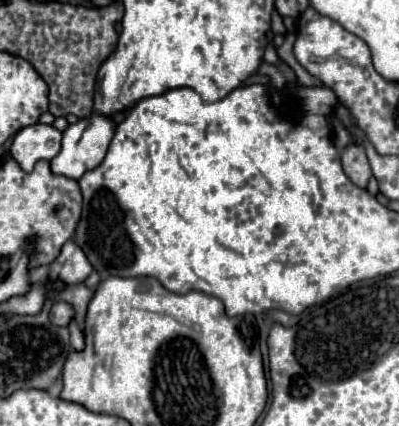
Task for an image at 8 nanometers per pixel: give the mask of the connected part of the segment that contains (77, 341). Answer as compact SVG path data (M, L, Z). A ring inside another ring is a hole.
M75 320L69 322L69 332L71 332L71 346L73 346L75 350L83 350L83 332L81 332L81 328L77 326Z

